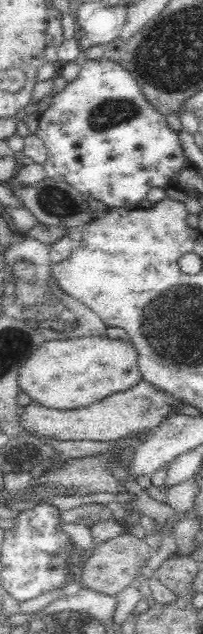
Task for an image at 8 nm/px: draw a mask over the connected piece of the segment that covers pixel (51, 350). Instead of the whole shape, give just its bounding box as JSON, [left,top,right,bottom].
[18,336,140,410]

